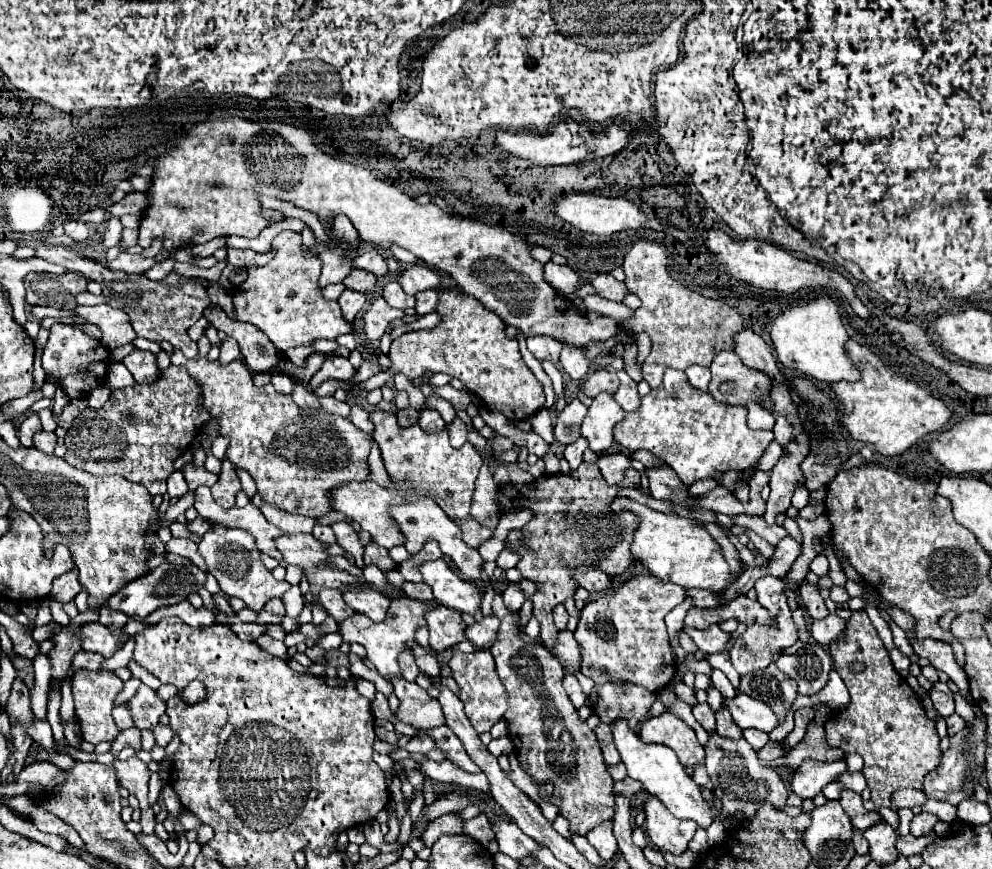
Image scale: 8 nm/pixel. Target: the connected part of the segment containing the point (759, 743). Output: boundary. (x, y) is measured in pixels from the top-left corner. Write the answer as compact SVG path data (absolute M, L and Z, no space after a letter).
M743 730L743 738L751 744L753 750L761 750L769 742L769 734L759 730Z

